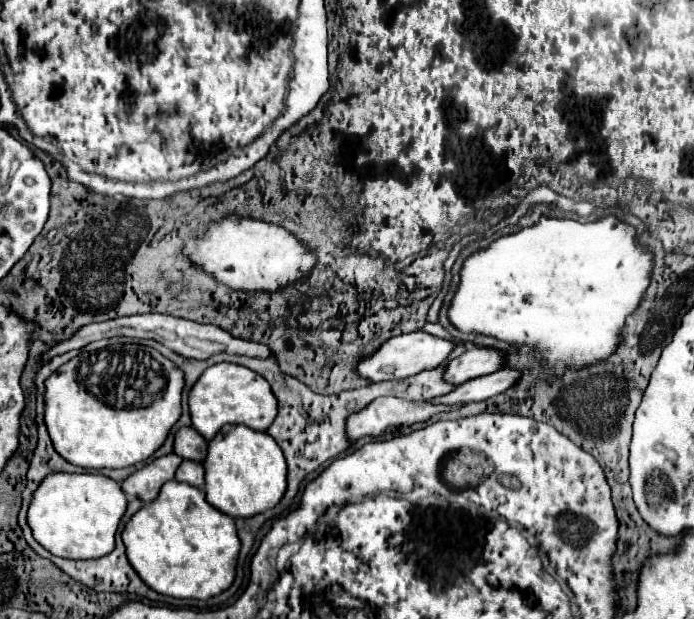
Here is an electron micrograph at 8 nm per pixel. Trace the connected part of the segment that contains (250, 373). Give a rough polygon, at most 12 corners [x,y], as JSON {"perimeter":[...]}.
{"perimeter":[[239,364],[207,368],[189,394],[193,428],[265,432],[277,416],[271,384]]}

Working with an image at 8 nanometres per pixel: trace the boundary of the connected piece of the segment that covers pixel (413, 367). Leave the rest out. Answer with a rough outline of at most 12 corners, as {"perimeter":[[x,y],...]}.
{"perimeter":[[429,332],[387,340],[357,370],[373,382],[437,368],[455,342]]}

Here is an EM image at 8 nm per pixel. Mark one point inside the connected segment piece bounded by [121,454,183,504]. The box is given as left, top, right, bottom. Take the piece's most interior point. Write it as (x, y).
(145, 483)

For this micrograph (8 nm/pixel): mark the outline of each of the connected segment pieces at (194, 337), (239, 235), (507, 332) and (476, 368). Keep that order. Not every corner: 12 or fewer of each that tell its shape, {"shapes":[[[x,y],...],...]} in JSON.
{"shapes":[[[167,314],[89,324],[55,344],[43,362],[101,338],[153,338],[173,352],[271,356],[219,326]],[[223,218],[183,252],[231,290],[309,276],[311,250],[263,220]],[[613,214],[465,260],[449,320],[557,378],[617,350],[651,254]],[[479,346],[447,364],[445,380],[467,380],[501,370],[505,352]]]}

